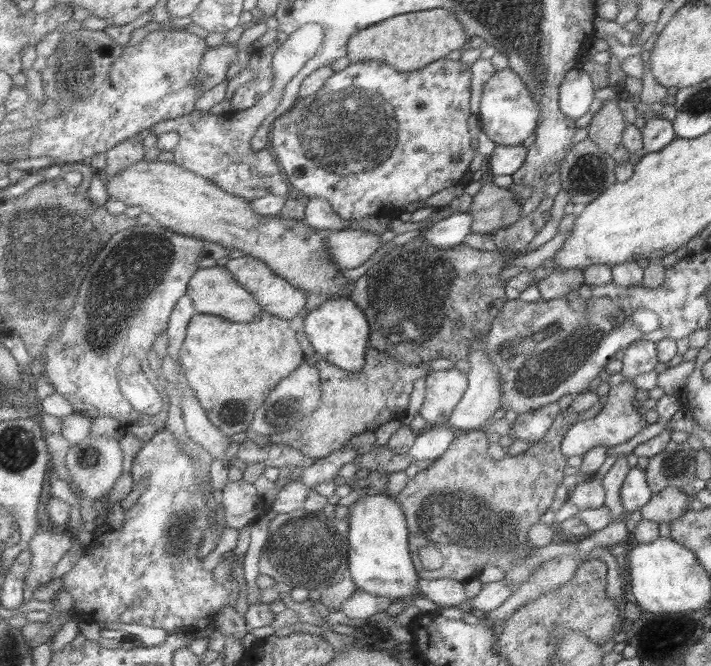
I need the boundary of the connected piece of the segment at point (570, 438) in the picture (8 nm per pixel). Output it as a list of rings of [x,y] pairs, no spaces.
[[[618,386],[610,388],[608,392],[608,402],[603,406],[601,411],[593,418],[586,421],[577,421],[572,425],[564,435],[560,445],[560,452],[566,458],[572,456],[582,457],[595,446],[605,448],[613,447],[618,444],[627,442],[635,436],[641,429],[647,426],[644,416],[639,412],[637,403],[634,402],[633,392],[636,388],[633,386]]]

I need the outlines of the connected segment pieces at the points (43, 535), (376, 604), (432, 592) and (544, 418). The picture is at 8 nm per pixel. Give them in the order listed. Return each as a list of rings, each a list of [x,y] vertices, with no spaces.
[[[38,530],[30,544],[34,559],[30,571],[27,572],[26,588],[35,592],[41,585],[51,583],[54,580],[55,566],[75,546],[76,542],[73,537],[75,535],[68,530],[63,532]]]
[[[357,588],[353,596],[345,601],[341,608],[337,607],[335,612],[340,610],[351,619],[352,623],[363,623],[368,622],[369,618],[375,616],[377,612],[386,612],[391,602],[393,600],[389,600],[387,596],[375,596]]]
[[[449,577],[437,579],[419,580],[421,592],[432,600],[437,608],[449,608],[449,606],[464,607],[468,600],[465,594],[465,583]]]
[[[551,403],[539,408],[537,411],[518,415],[513,423],[514,438],[533,444],[539,442],[545,437],[547,429],[551,427],[559,412],[558,404]]]

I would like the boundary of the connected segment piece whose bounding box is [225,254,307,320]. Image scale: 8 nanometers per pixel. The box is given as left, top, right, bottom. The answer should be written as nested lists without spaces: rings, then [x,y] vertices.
[[[244,254],[242,257],[229,260],[225,266],[233,273],[239,284],[254,294],[265,311],[283,317],[285,320],[293,320],[305,310],[307,291],[303,291],[301,287],[291,284],[290,280],[279,276],[265,261]]]

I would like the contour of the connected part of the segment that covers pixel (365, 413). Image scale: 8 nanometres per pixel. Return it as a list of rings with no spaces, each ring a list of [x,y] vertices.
[[[375,347],[367,350],[367,363],[361,372],[347,372],[320,357],[316,357],[316,361],[322,377],[322,401],[317,411],[305,416],[304,420],[286,432],[269,436],[271,443],[287,444],[316,460],[341,451],[349,440],[359,434],[373,432],[387,422],[402,419],[409,406],[415,382],[423,375],[426,374],[427,379],[431,374],[426,370],[425,362],[409,364]]]

